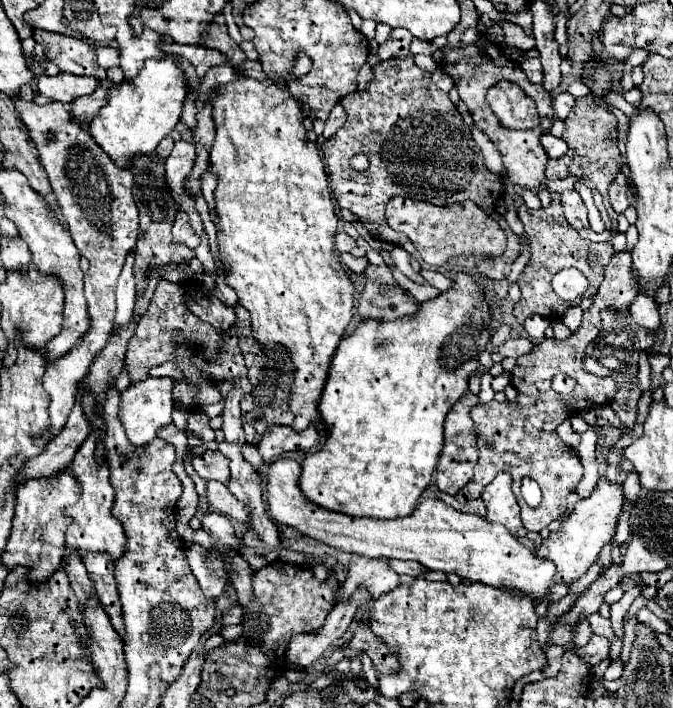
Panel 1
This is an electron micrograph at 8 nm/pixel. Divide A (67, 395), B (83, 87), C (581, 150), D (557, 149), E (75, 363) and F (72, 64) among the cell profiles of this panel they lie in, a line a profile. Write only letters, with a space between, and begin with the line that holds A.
A E
B
C
D
F

